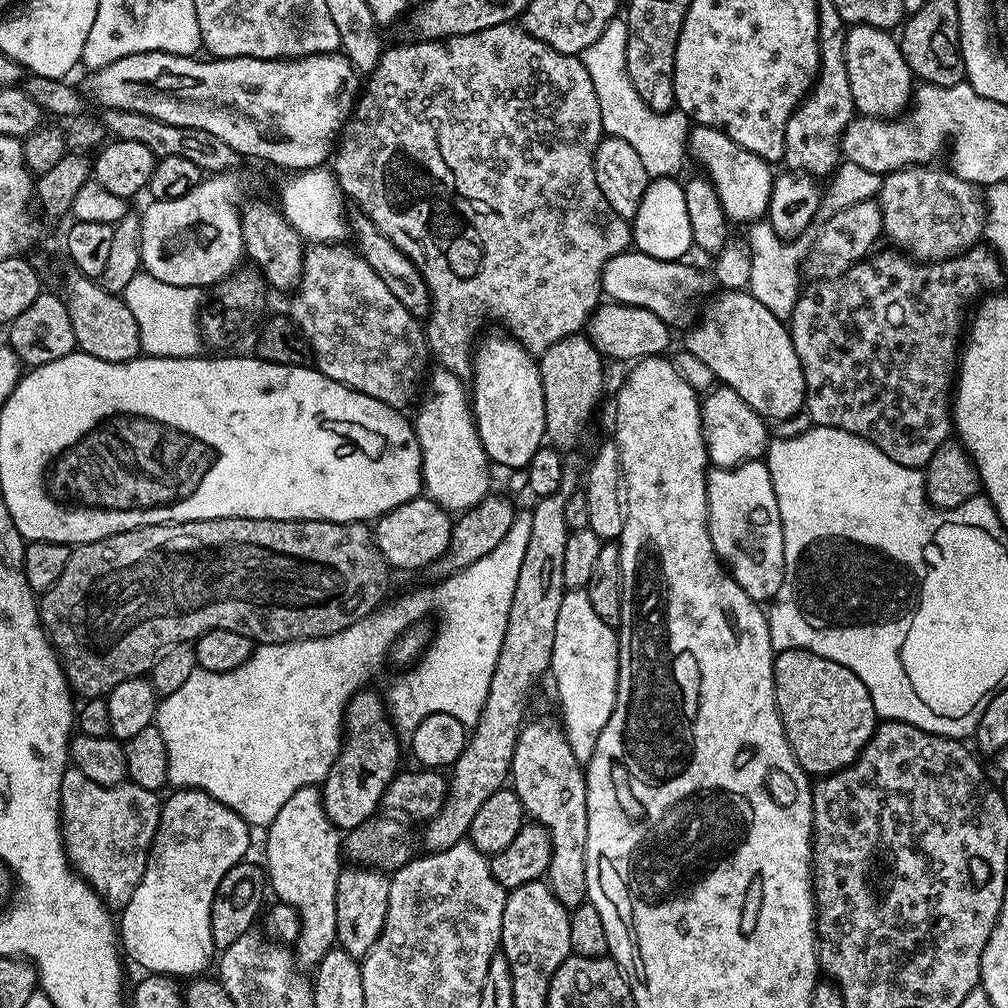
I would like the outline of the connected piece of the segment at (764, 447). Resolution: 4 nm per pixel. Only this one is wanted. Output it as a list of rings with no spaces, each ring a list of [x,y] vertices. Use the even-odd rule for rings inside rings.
[[[716,386],[703,397],[700,417],[704,423],[704,445],[708,447],[709,461],[717,468],[736,468],[751,460],[759,460],[768,451],[769,425],[734,390]]]

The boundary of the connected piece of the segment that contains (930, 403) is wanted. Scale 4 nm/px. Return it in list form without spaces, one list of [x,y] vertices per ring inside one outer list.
[[[988,246],[969,248],[967,252],[962,252],[959,256],[949,256],[946,260],[931,262],[911,259],[896,250],[888,251],[892,252],[877,251],[861,260],[853,268],[841,272],[838,276],[820,278],[809,283],[812,285],[809,288],[807,285],[803,289],[802,295],[796,300],[790,317],[790,331],[794,350],[798,350],[798,358],[802,362],[804,403],[806,415],[811,423],[822,428],[841,428],[850,434],[866,438],[874,446],[878,446],[878,450],[882,450],[882,454],[894,458],[894,462],[902,462],[902,466],[923,469],[924,465],[930,462],[934,450],[938,450],[938,446],[942,446],[953,431],[950,397],[954,391],[954,373],[958,367],[958,357],[962,351],[962,333],[966,328],[964,303],[972,299],[975,301],[981,293],[991,294],[1003,289],[1006,272],[1000,267],[1000,257]]]

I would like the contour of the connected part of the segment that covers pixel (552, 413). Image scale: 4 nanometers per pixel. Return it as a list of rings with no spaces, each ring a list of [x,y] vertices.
[[[587,335],[567,336],[545,352],[539,353],[542,390],[546,398],[547,443],[557,450],[572,450],[584,436],[592,415],[596,412],[596,403],[604,392],[604,364],[599,350],[591,343]]]

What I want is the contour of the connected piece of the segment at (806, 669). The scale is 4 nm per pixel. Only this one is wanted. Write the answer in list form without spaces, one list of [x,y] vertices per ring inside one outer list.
[[[801,648],[776,652],[772,669],[774,670],[776,709],[780,712],[781,722],[784,723],[788,745],[805,773],[816,778],[831,776],[833,772],[840,772],[854,763],[860,757],[860,752],[866,746],[868,739],[874,734],[878,723],[870,690],[862,686],[862,678],[858,678],[854,670],[846,670],[846,666],[838,666],[838,662],[830,662],[830,658],[822,658],[810,650]]]

